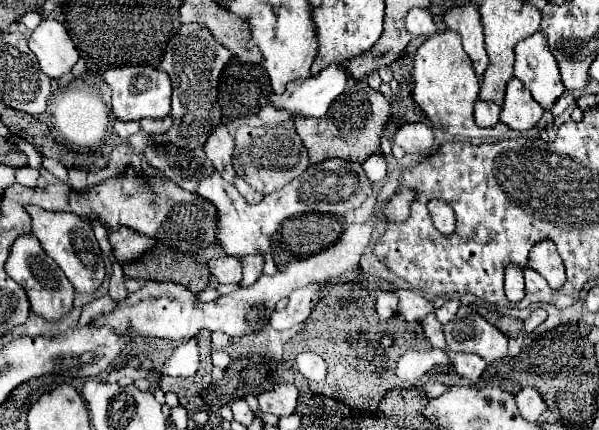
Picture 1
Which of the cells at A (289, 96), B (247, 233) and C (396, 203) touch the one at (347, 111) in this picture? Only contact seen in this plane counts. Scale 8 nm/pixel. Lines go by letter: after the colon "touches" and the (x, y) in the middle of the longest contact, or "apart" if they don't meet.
A: touches (329, 104)
B: touches (340, 158)
C: apart

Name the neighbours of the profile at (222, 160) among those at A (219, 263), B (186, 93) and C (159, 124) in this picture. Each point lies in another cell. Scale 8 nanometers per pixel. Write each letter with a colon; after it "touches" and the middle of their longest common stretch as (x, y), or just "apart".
A: apart
B: touches (209, 135)
C: apart

